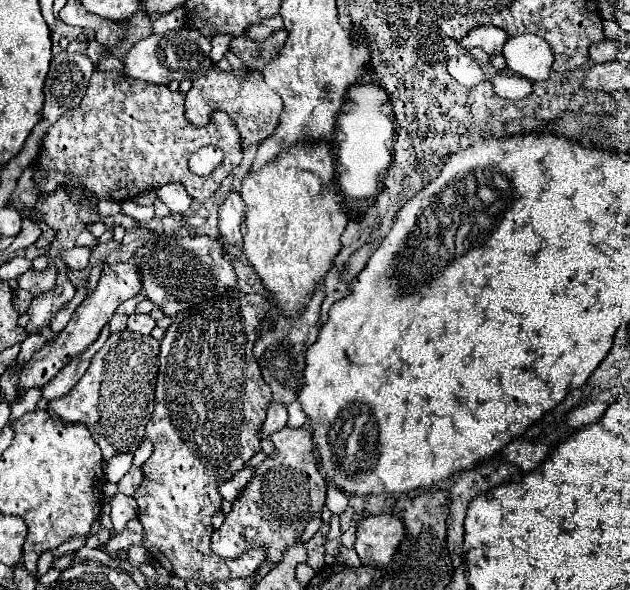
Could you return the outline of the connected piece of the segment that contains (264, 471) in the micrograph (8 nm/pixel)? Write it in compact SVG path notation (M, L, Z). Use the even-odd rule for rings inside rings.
M283 427L271 435L271 441L275 451L255 467L253 479L241 489L223 525L211 535L211 549L221 557L239 557L239 551L265 547L265 561L277 565L285 551L301 539L307 521L325 509L327 483L317 467L309 429Z

